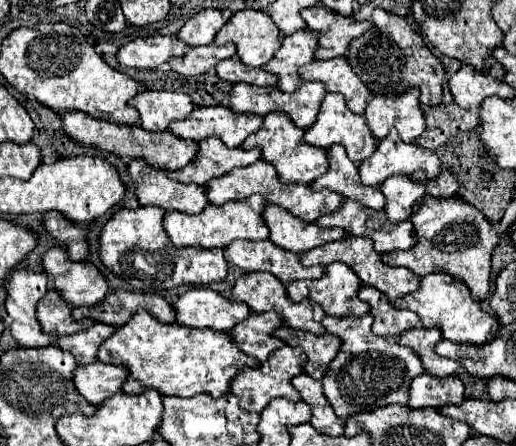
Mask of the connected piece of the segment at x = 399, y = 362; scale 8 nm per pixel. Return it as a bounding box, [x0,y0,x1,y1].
[320,313,424,419]

